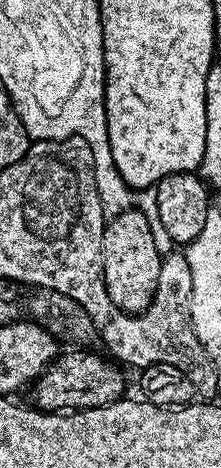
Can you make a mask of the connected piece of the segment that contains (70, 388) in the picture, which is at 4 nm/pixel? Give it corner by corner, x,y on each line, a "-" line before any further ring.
61,352
31,386
30,394
32,393
33,399
36,400
33,401
35,408
45,413
62,413
106,407
121,400
125,396
125,370
115,360
104,357
99,357
96,353

